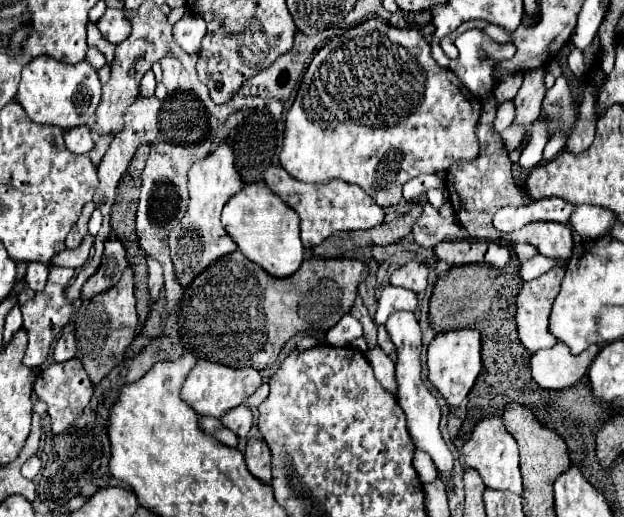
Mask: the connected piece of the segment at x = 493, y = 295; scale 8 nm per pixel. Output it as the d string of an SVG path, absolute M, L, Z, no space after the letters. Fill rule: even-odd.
M514 257L512 265L506 265L504 269L488 265L452 267L444 271L434 285L430 299L432 327L438 333L460 327L476 327L482 335L482 371L476 379L476 385L472 387L472 393L468 393L468 415L464 429L470 431L486 415L502 415L508 401L524 403L532 407L542 425L554 429L566 441L572 463L576 463L584 475L594 473L594 469L600 469L594 435L598 433L608 413L590 401L582 405L582 395L586 399L586 389L582 393L578 391L582 385L576 385L570 391L550 391L540 389L532 381L532 375L528 373L530 353L524 349L524 345L520 345L516 333L516 293L520 293L522 283L520 263Z

